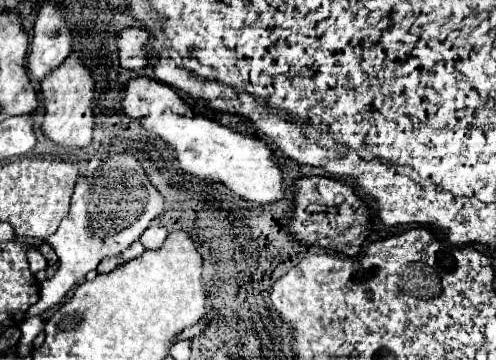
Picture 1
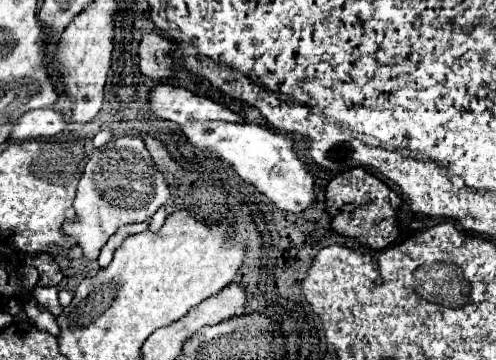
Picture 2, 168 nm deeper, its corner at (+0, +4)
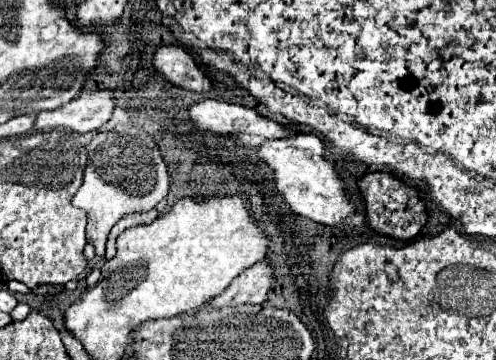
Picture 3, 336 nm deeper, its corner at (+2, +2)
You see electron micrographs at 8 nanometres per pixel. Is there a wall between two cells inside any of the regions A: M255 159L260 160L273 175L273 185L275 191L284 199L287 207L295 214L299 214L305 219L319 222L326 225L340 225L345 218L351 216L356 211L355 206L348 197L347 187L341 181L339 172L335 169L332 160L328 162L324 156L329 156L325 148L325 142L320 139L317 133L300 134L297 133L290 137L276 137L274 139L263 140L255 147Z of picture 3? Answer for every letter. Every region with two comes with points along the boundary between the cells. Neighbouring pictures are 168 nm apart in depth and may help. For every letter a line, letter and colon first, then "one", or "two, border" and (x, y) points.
A: one

